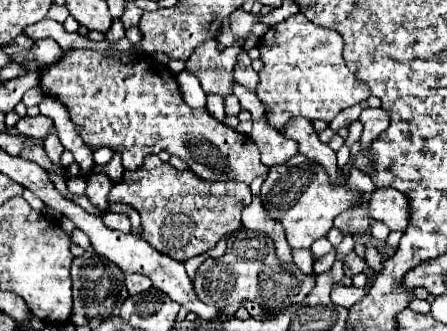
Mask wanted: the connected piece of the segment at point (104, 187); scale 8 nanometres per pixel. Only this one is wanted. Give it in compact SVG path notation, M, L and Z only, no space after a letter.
M99 172L99 174L93 174L87 178L87 198L93 206L97 206L101 212L107 212L109 204L107 204L107 194L111 190L113 182L107 178L105 172Z

